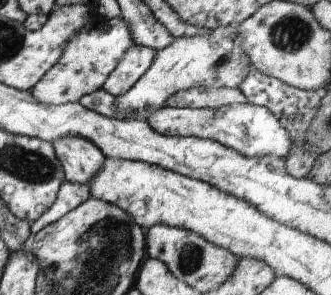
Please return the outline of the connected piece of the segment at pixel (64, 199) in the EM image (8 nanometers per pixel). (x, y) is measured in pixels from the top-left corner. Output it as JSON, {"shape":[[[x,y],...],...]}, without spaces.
{"shape":[[[63,182],[61,187],[58,189],[58,194],[54,205],[47,211],[44,211],[36,221],[31,224],[31,231],[35,235],[38,231],[48,227],[52,223],[56,223],[58,219],[61,219],[87,201],[91,197],[89,191],[89,185],[80,185],[80,183]]]}

